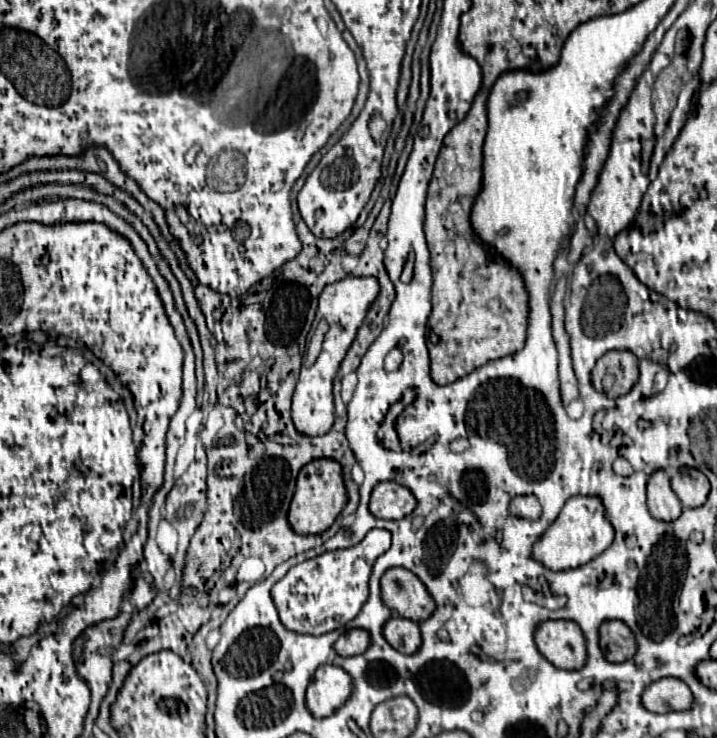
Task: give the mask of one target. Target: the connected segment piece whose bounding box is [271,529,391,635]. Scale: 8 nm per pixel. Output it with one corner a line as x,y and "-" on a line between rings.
371,529
355,547
327,551
291,567
271,591
281,623
295,633
307,635
323,635
345,627
365,605
373,563
389,547
391,533
387,529

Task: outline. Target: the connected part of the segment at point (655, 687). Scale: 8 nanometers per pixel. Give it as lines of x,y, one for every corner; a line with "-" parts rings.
663,677
645,689
643,707
653,713
687,711
693,707
693,693
681,679

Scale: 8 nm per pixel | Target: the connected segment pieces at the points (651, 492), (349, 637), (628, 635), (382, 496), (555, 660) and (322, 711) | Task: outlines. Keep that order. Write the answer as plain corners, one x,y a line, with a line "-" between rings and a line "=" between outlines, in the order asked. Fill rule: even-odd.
663,471
653,473
647,483
647,507
655,519
665,523
671,523
681,515
681,501
673,493
669,477
=
349,629
345,631
337,643
335,643
335,651
343,657
349,657
349,655
359,655
363,653
371,643
371,637
365,629
=
605,621
599,633
601,633
601,649
607,661
621,663
635,655
637,651
635,635
623,621
=
381,481
371,493
369,511
379,519
403,519
411,515
415,507
415,495
395,481
=
545,621
535,631
541,655
559,669
581,669
587,659
587,641
575,621
=
325,663
315,671
313,683
307,689
307,707
315,717
329,717
349,699
351,691
351,675
337,665

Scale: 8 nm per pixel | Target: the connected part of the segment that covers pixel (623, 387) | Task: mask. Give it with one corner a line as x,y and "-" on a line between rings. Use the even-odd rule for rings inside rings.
607,351
595,365
597,371
593,371
593,383
599,385
601,377
613,375
615,383
607,391
609,397
619,397
631,391
631,387
639,379
639,359
631,351

